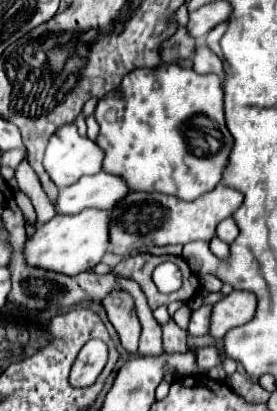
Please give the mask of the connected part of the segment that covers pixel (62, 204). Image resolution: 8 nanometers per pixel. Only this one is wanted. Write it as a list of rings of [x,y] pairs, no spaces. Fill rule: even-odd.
[[[107,172],[83,176],[77,184],[61,188],[53,202],[55,214],[75,214],[85,208],[111,210],[123,196],[129,194],[127,184]]]

